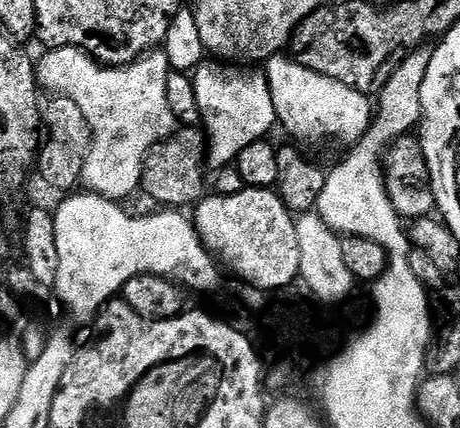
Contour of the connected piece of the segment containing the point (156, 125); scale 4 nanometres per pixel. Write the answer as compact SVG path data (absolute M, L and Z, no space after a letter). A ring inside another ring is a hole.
M53 47L42 53L44 55L38 56L35 64L40 88L69 97L69 101L73 101L80 107L81 113L85 113L85 121L89 121L91 126L91 157L85 161L82 186L88 192L106 199L127 201L123 199L129 198L131 190L134 187L136 190L137 185L142 184L143 160L153 145L171 138L177 130L173 109L169 109L169 97L165 97L165 83L172 73L166 50L156 49L127 67L106 66L79 47Z

